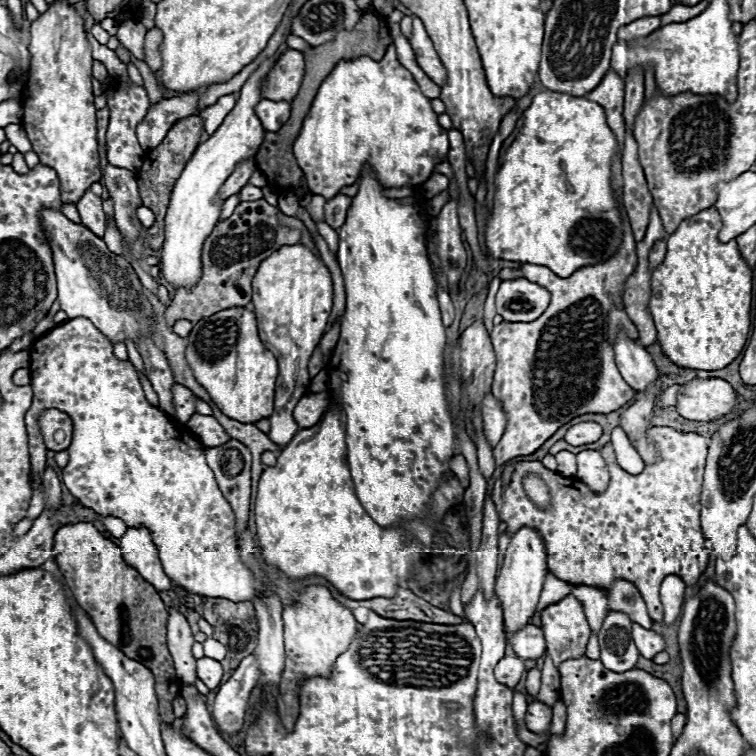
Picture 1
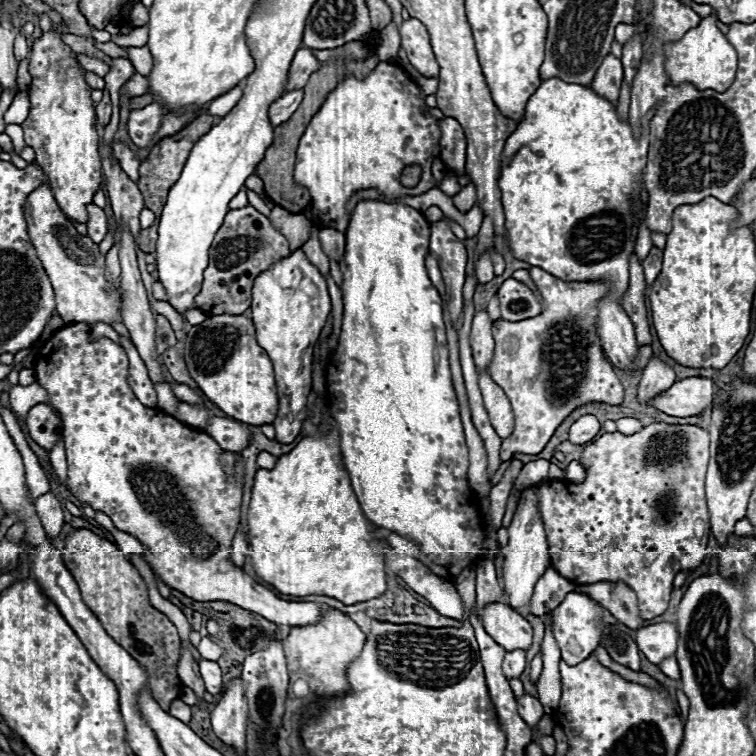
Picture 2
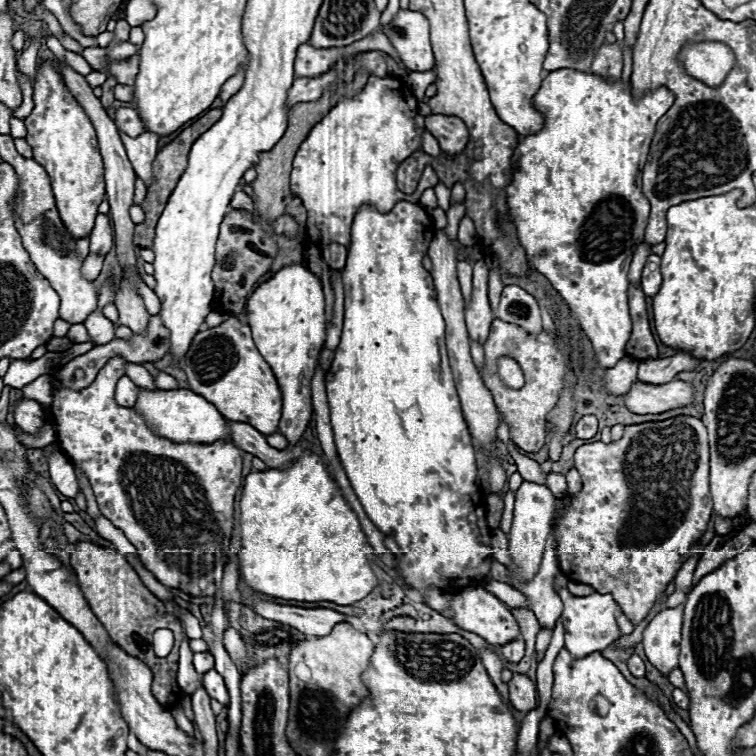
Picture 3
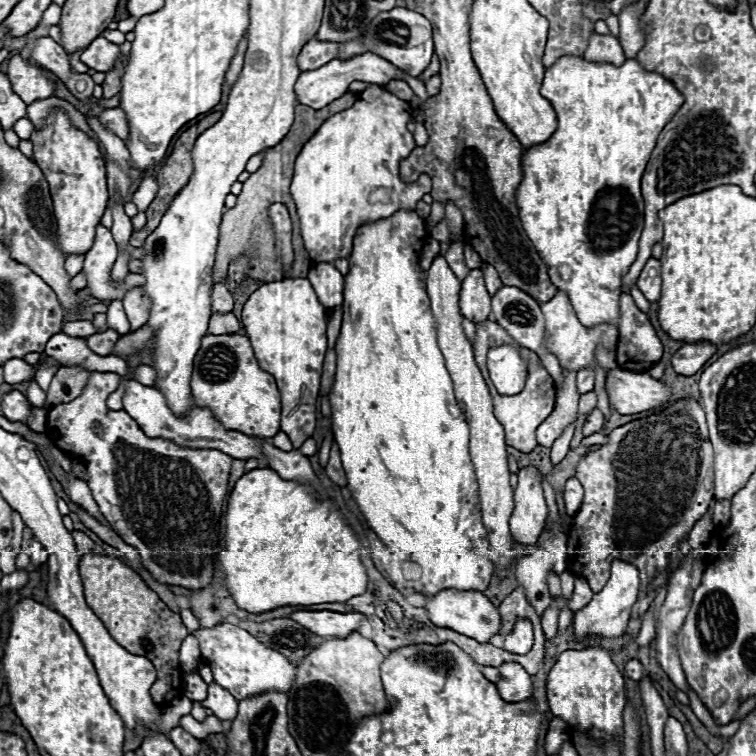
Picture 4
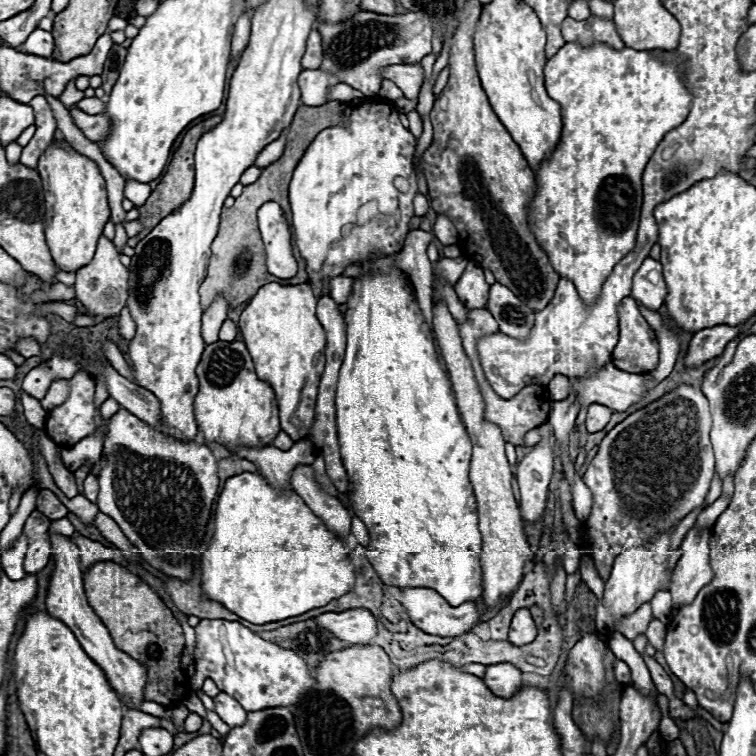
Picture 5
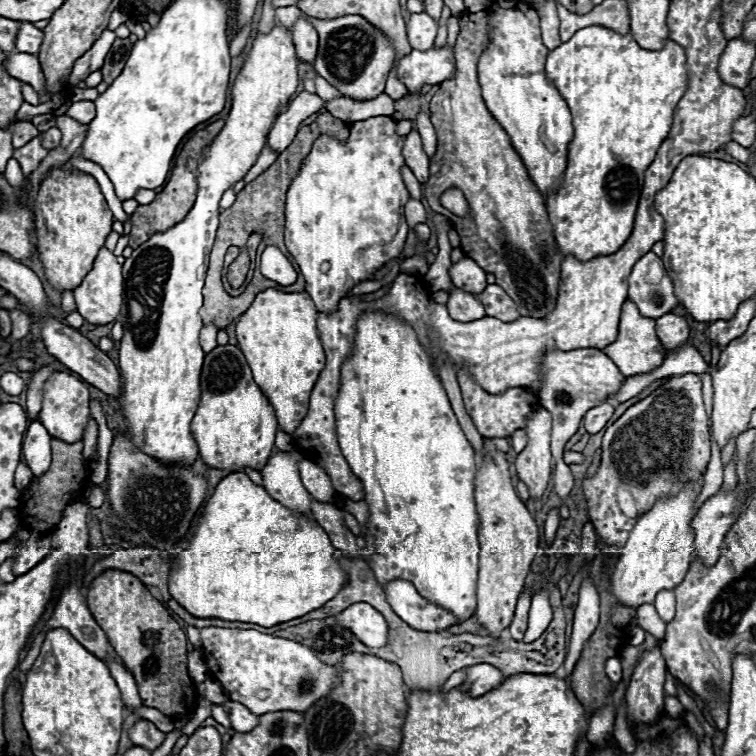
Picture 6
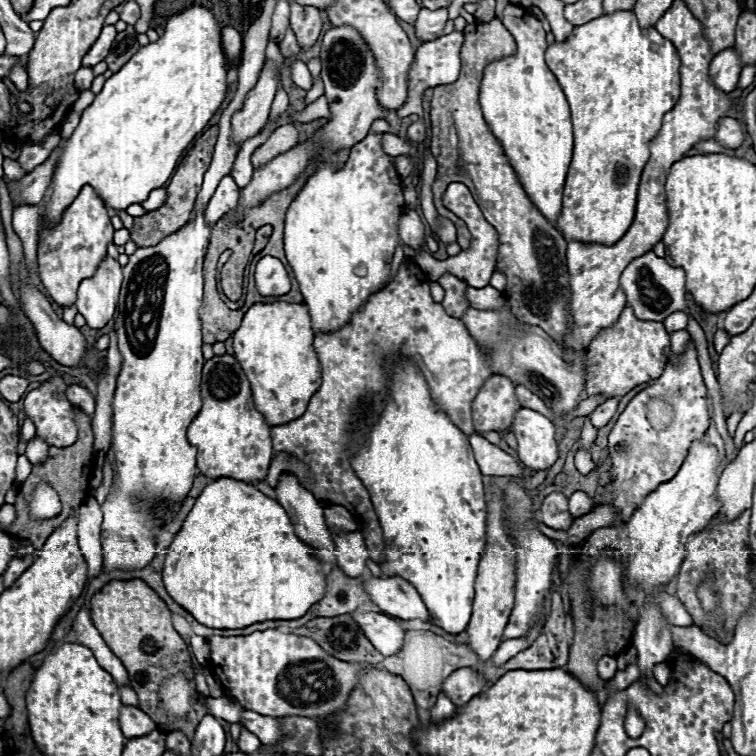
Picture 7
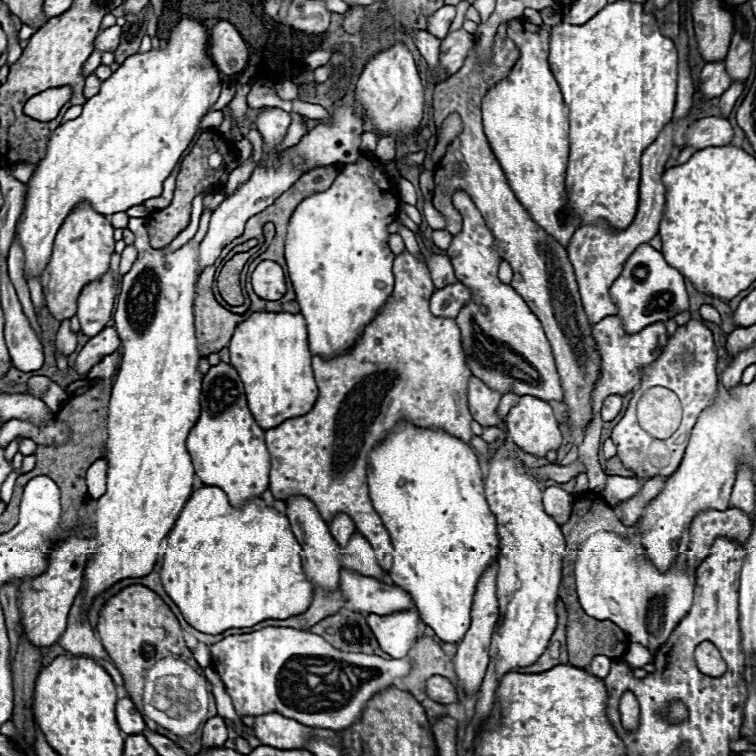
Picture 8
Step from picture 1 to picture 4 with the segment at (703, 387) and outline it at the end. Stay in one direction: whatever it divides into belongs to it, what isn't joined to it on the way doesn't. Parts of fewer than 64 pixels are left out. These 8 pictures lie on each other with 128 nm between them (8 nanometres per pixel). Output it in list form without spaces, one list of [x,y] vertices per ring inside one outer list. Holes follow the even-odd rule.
[[[608,370],[606,392],[610,406],[620,414],[636,414],[662,406],[670,400],[670,388],[650,374],[630,372],[630,370]]]

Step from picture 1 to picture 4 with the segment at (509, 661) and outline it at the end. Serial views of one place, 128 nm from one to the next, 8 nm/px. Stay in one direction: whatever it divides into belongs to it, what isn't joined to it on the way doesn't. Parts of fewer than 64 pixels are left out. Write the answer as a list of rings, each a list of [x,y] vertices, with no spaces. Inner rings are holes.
[[[520,618],[514,630],[504,638],[504,650],[514,652],[514,654],[524,654],[532,648],[532,642],[534,642],[534,632],[532,632],[530,620]]]

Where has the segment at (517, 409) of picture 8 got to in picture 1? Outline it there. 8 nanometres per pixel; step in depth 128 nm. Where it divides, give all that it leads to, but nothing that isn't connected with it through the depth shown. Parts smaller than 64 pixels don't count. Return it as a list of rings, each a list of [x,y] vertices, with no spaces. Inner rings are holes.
[[[520,528],[504,554],[504,564],[496,578],[496,594],[500,596],[504,610],[504,630],[508,634],[524,628],[536,612],[536,600],[540,598],[540,588],[544,584],[544,576],[548,574],[546,566],[546,546],[542,536],[534,528]]]

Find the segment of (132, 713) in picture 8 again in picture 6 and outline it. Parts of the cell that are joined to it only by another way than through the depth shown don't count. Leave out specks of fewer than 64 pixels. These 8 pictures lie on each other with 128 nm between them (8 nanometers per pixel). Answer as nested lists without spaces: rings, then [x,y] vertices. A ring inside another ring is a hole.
[[[138,720],[138,722],[134,722],[132,726],[130,726],[130,730],[128,730],[128,736],[130,736],[130,740],[134,742],[134,744],[140,744],[140,746],[144,746],[144,748],[148,748],[148,750],[156,750],[162,742],[164,742],[164,738],[166,738],[166,734],[164,732],[160,732],[152,722],[148,722],[148,720]]]

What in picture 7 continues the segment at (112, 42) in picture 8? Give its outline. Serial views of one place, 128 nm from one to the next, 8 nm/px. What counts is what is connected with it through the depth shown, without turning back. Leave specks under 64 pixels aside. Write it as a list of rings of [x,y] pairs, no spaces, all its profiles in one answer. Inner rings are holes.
[[[104,26],[100,38],[94,42],[94,46],[90,48],[90,52],[84,56],[82,66],[94,66],[94,64],[102,62],[108,56],[114,38],[116,38],[116,28],[114,26]]]

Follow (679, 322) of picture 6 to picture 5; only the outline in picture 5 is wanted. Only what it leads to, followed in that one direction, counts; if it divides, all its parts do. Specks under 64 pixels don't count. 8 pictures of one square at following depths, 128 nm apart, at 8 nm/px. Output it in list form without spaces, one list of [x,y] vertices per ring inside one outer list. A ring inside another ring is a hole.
[[[640,306],[640,312],[648,320],[648,324],[654,328],[658,344],[660,344],[660,362],[652,374],[654,374],[656,382],[662,382],[672,372],[672,368],[676,364],[676,358],[680,352],[680,340],[678,340],[678,334],[662,322],[662,316],[658,312],[652,312],[644,306]]]

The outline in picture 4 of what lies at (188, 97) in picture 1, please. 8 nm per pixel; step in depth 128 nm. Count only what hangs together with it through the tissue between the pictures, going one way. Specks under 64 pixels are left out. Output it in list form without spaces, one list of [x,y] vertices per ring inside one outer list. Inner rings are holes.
[[[110,108],[110,110],[104,110],[104,112],[96,112],[94,114],[100,124],[104,128],[108,128],[112,134],[120,136],[122,140],[128,138],[128,120],[126,120],[126,114],[120,110],[120,108]]]

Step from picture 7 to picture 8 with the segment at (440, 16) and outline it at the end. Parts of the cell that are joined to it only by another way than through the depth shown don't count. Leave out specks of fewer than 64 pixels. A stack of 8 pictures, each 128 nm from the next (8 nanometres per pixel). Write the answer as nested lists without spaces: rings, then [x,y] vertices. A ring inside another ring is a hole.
[[[442,6],[440,10],[436,10],[430,20],[428,20],[428,32],[434,34],[436,38],[444,38],[448,32],[450,22],[456,16],[456,6]]]

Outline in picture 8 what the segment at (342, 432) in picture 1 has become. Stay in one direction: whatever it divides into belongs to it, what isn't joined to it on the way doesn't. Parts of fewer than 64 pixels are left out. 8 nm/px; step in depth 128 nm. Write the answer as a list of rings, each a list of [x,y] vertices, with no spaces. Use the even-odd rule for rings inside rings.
[[[218,486],[194,490],[192,498],[184,506],[168,536],[160,580],[186,622],[204,634],[222,634],[230,628],[248,628],[264,620],[286,620],[288,616],[296,616],[296,612],[304,612],[314,598],[312,584],[308,584],[302,572],[300,546],[290,530],[288,518],[274,508],[268,508],[262,498],[254,498],[242,508],[232,508],[228,496]]]

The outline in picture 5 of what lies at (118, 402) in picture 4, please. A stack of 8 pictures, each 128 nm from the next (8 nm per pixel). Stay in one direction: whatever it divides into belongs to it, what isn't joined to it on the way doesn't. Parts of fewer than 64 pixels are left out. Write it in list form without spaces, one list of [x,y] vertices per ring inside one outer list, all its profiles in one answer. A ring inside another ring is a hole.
[[[108,398],[102,406],[100,406],[100,416],[102,416],[102,420],[104,422],[108,422],[116,412],[120,410],[120,406],[116,404],[116,400],[112,400],[112,398]]]

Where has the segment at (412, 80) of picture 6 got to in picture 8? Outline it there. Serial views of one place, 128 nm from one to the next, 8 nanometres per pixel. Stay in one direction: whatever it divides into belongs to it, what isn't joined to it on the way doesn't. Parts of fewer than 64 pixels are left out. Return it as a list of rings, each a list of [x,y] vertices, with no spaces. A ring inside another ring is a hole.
[[[466,30],[450,32],[450,34],[442,40],[442,46],[440,46],[440,64],[442,64],[450,74],[454,74],[456,70],[462,68],[462,64],[464,64],[464,60],[468,58],[472,46],[474,46],[474,36],[468,34]]]

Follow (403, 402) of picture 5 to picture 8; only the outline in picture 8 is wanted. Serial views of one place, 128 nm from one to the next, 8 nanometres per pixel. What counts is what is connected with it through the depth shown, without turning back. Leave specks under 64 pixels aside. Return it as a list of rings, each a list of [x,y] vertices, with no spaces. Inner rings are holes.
[[[408,422],[398,424],[368,458],[368,486],[374,510],[390,532],[394,546],[394,564],[390,578],[402,586],[414,600],[416,610],[442,642],[460,642],[470,628],[470,608],[480,576],[498,558],[498,522],[484,500],[482,472],[476,454],[462,440],[440,430],[416,428]]]

